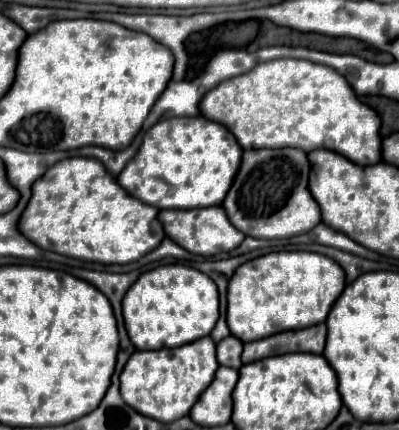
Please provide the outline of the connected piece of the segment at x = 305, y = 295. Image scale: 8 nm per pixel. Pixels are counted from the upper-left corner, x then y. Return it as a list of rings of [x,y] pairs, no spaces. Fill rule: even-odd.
[[[280,251],[246,261],[228,283],[228,327],[234,337],[256,341],[282,329],[302,329],[322,323],[344,289],[342,267],[326,255]]]

